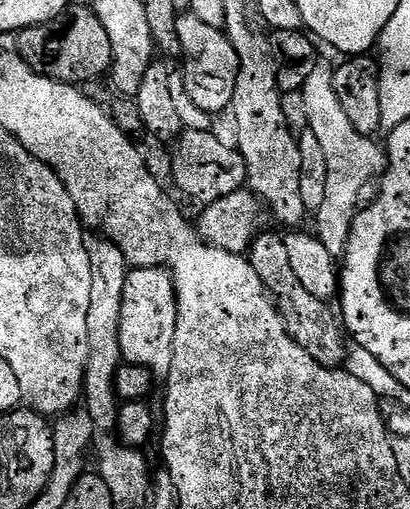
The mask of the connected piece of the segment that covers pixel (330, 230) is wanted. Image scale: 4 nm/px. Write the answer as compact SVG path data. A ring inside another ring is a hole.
M325 62L317 63L300 92L303 94L304 104L307 105L309 131L315 134L315 138L319 138L323 145L323 155L327 157L327 195L323 197L323 206L319 206L315 213L315 232L320 236L323 246L327 246L327 251L341 258L348 250L353 220L362 203L361 191L372 182L373 175L375 180L378 173L386 167L387 156L382 145L380 148L376 144L378 141L374 137L359 134L359 130L351 126L343 106L339 103L339 97L335 94L333 68L330 65L325 65Z

